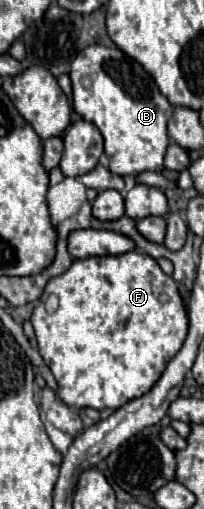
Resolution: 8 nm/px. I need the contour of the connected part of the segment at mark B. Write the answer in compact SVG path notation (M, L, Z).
M89 45L71 65L73 107L87 121L95 123L105 139L109 171L121 177L137 177L143 171L161 171L169 145L167 121L173 105L159 91L153 77L117 47Z

